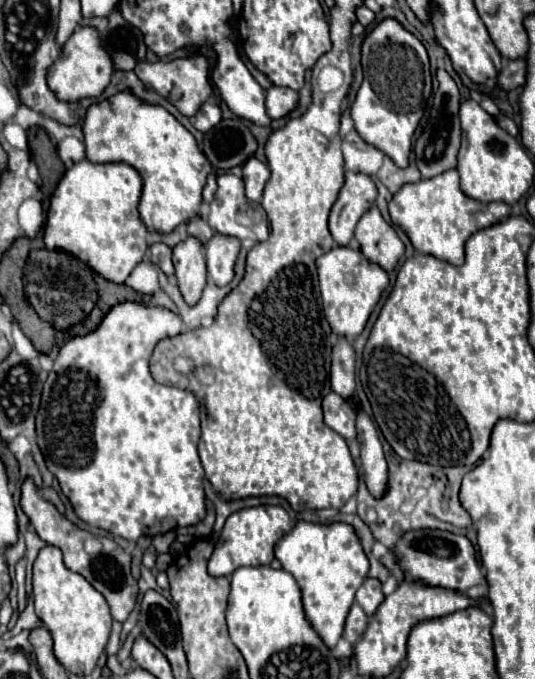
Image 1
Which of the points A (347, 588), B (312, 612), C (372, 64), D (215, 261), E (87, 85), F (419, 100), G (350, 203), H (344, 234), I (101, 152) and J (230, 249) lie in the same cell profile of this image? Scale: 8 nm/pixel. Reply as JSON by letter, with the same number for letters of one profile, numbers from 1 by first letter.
{"A":1,"B":1,"C":2,"D":3,"E":4,"F":2,"G":5,"H":5,"I":6,"J":3}

